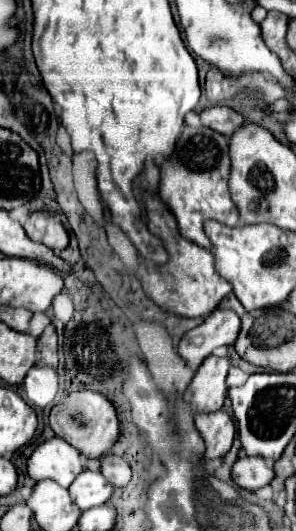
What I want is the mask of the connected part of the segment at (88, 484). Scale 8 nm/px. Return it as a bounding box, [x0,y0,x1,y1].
[70,470,114,510]

